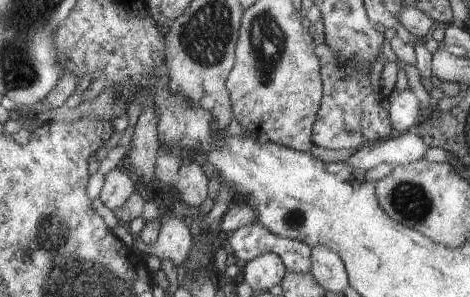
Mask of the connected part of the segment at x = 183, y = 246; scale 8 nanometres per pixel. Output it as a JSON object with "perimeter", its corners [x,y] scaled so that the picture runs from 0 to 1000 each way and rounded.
{"perimeter":[[[370,721],[345,734],[340,801],[326,828],[296,828],[302,848],[343,872],[360,872],[383,906],[404,872],[411,832],[411,788],[389,734],[372,734]]]}

